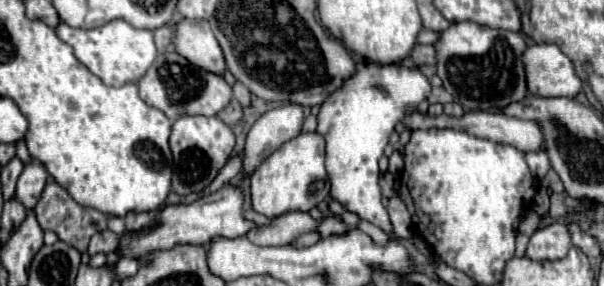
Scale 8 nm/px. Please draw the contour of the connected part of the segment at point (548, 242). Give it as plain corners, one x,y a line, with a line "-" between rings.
549,224
545,228
539,228
527,246
525,256
531,260
559,260
567,254
571,246
571,238
565,224

